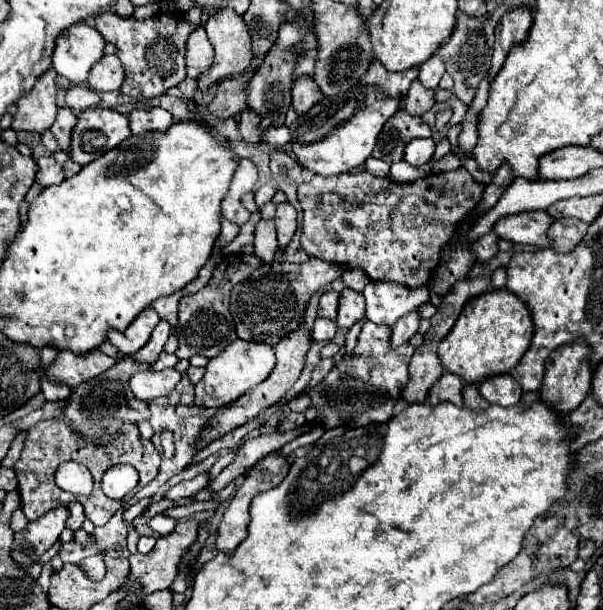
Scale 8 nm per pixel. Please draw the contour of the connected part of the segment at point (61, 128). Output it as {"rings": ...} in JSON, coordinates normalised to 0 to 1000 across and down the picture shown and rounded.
{"rings":[[[96,177],[96,190],[93,190],[93,200],[83,210],[83,216],[90,220],[90,226],[96,230],[96,236],[106,249],[113,249],[116,216],[123,207],[126,207],[126,190],[119,187],[119,180],[116,177]]]}

